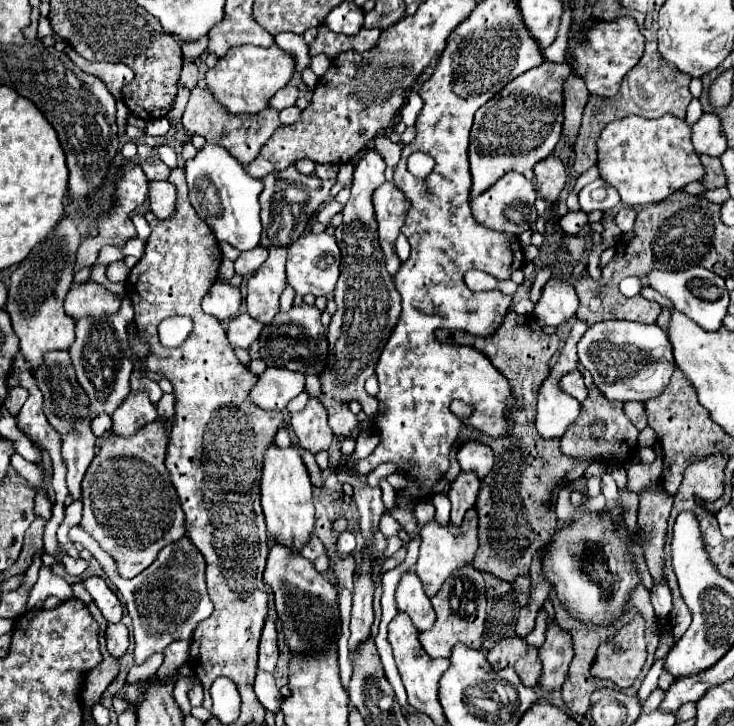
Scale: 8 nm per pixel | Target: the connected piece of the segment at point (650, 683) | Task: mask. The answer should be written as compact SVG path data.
M666 656L655 662L643 680L641 690L639 690L639 698L641 698L641 700L645 700L645 698L649 696L649 692L652 692L657 688L658 679L664 669L665 658Z

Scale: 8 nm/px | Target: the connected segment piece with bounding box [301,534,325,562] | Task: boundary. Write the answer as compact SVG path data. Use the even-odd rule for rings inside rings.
M313 534L313 536L311 536L311 540L309 540L309 544L305 544L305 546L303 546L301 554L303 554L305 558L309 558L311 562L315 562L321 554L325 554L325 546L323 546L323 542Z

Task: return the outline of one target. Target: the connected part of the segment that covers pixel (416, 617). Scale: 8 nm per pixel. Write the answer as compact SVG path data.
M407 572L401 578L395 600L397 600L397 608L411 618L411 622L415 624L419 632L425 632L435 624L433 606L423 590L419 576L415 576L415 572Z

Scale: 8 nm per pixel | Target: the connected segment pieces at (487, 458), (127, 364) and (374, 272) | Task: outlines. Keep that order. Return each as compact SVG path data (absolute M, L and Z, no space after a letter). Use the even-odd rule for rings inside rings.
M479 442L463 444L457 452L457 460L465 472L475 472L479 480L483 480L493 470L493 464L495 464L493 450Z
M123 300L123 308L115 316L103 316L103 320L79 320L75 326L75 344L69 350L75 364L77 380L83 390L91 396L91 418L97 414L115 412L115 408L129 394L131 376L131 350L127 346L127 322L133 320L131 300Z
M369 148L357 162L351 196L343 208L343 224L339 230L341 236L337 232L337 244L343 254L341 276L335 288L337 312L327 330L331 356L323 376L319 376L323 386L321 402L329 412L329 426L333 430L353 430L357 426L357 416L349 412L347 402L355 396L353 390L359 390L357 386L363 386L365 380L375 372L381 350L387 344L391 328L397 324L401 312L401 296L393 286L393 278L385 268L383 250L379 248L373 208L373 192L385 182L385 168L385 160L375 148Z

